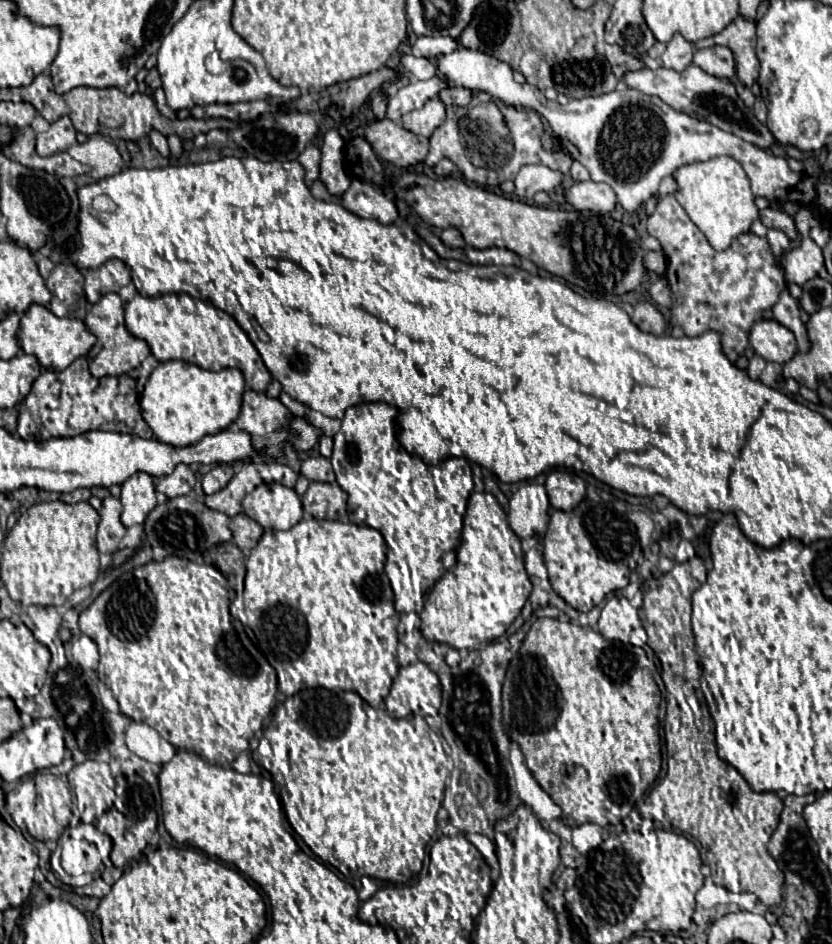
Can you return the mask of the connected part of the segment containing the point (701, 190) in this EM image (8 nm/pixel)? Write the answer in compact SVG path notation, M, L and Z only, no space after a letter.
M717 156L707 162L695 162L679 168L675 174L677 180L677 200L685 208L687 216L697 224L697 228L707 236L709 244L715 250L725 250L741 234L749 232L751 224L759 218L755 206L755 196L749 188L749 178L741 164L731 156Z

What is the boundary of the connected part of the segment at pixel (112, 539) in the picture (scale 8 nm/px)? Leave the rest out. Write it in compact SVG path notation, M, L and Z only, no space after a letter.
M113 496L103 500L103 508L99 510L101 522L97 530L97 550L101 554L113 554L119 550L119 544L127 532L127 528L121 524L121 502Z

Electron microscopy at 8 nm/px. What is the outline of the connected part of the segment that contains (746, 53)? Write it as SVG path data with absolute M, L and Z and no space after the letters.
M737 16L733 24L719 32L713 40L715 44L733 50L737 62L737 78L741 84L751 88L759 78L759 60L755 54L755 22Z

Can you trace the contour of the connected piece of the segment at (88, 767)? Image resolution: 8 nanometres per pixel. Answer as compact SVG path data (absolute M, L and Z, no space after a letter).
M88 759L76 765L68 779L76 795L82 822L91 824L114 807L116 782L104 763Z

